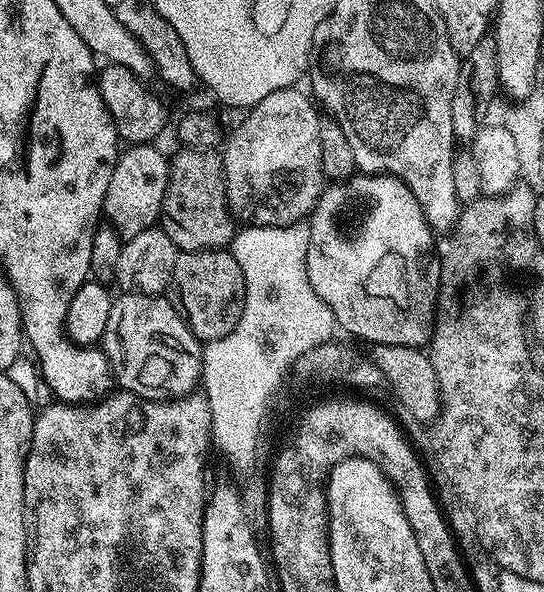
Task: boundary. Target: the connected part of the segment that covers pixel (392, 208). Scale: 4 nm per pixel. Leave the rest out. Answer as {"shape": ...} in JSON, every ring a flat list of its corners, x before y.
{"shape":[[363,173,358,177,348,177,342,181,331,181,319,193,314,209,309,213,309,249,307,250,307,276,321,301,329,305,335,315,335,322,351,335,368,339,371,345,405,345,406,347,422,348,430,340,431,328,435,325,437,304,439,301,439,264,440,256,435,255,435,239,431,227,427,224,425,213,413,197,413,193,400,179,386,173]]}

